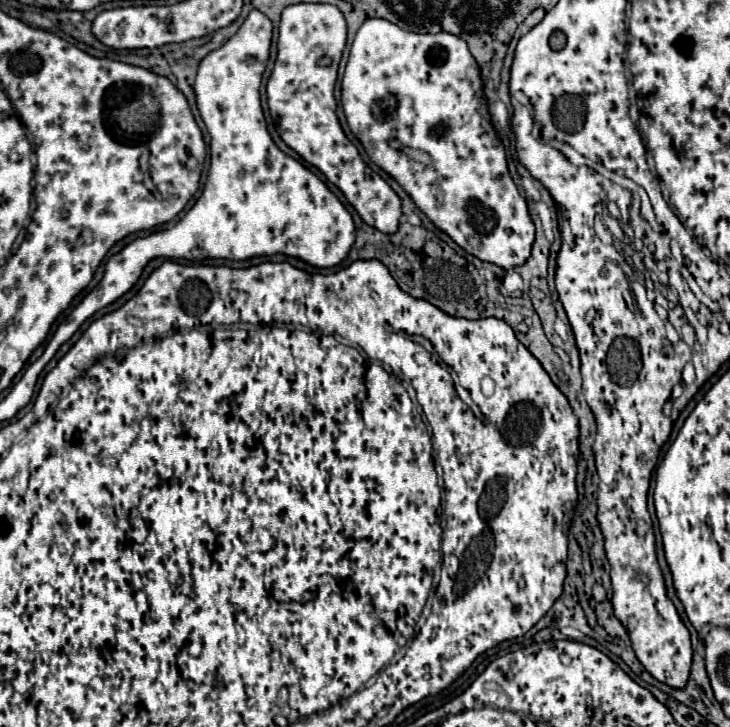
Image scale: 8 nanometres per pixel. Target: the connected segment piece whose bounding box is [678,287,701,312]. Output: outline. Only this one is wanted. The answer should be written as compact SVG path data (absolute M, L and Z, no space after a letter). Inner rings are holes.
M688 287L686 293L683 294L685 295L682 295L680 292L678 295L681 306L683 308L690 307L694 312L697 312L700 309L701 303L692 293L690 288Z

